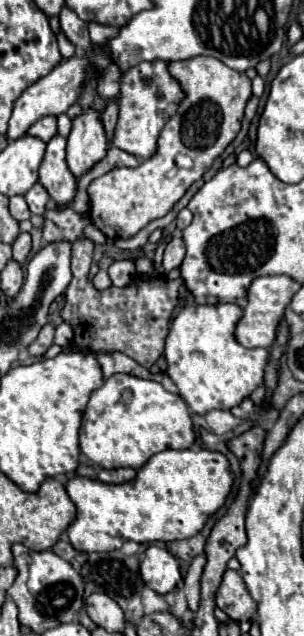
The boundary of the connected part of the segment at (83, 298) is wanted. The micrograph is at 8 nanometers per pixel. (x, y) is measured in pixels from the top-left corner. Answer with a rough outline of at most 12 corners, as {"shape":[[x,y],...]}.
{"shape":[[92,242],[72,244],[62,320],[78,352],[164,352],[182,278],[90,282]]}

